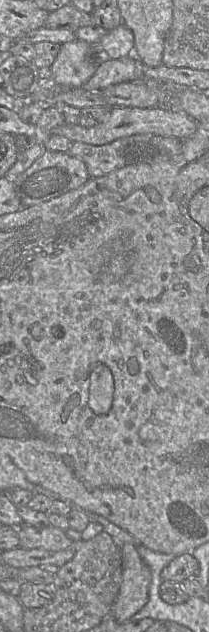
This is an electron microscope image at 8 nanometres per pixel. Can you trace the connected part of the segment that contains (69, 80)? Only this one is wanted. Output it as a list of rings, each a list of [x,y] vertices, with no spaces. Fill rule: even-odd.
[[[76,39],[61,44],[52,70],[52,79],[61,89],[83,88],[95,74],[100,57],[96,45]]]

